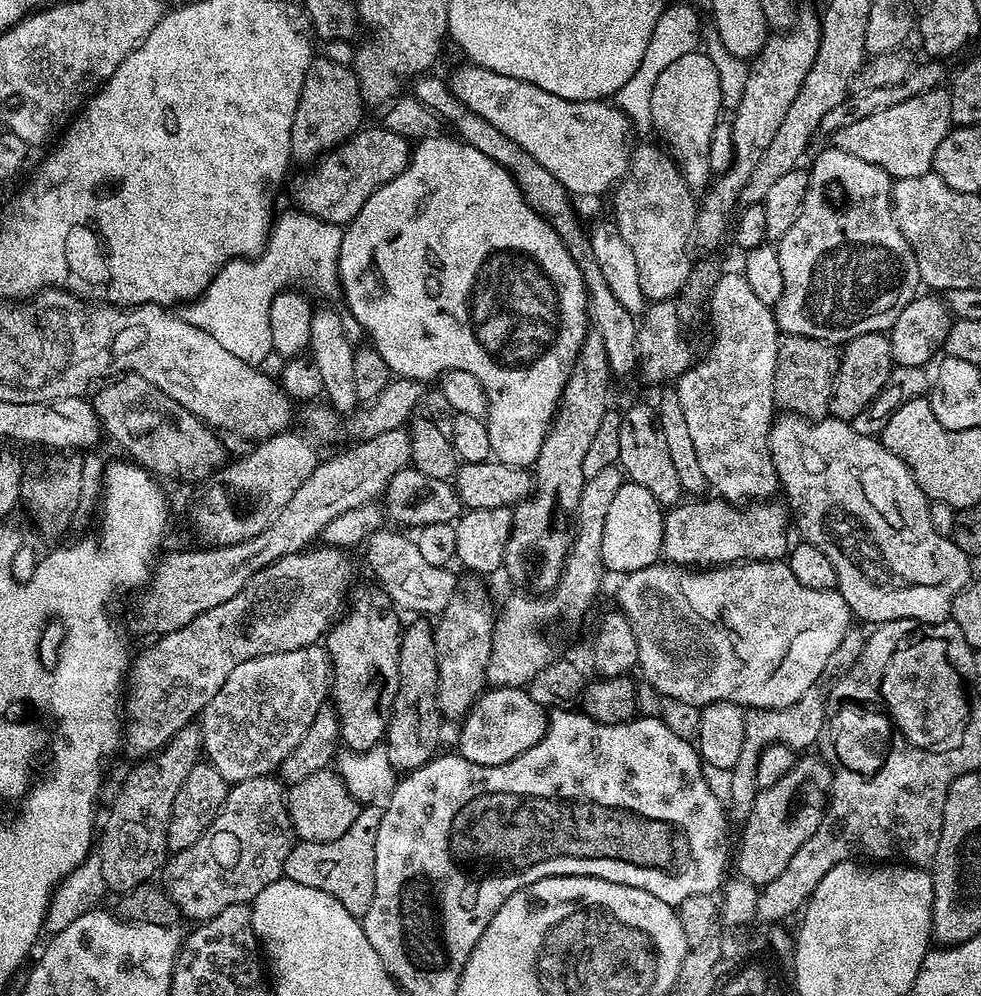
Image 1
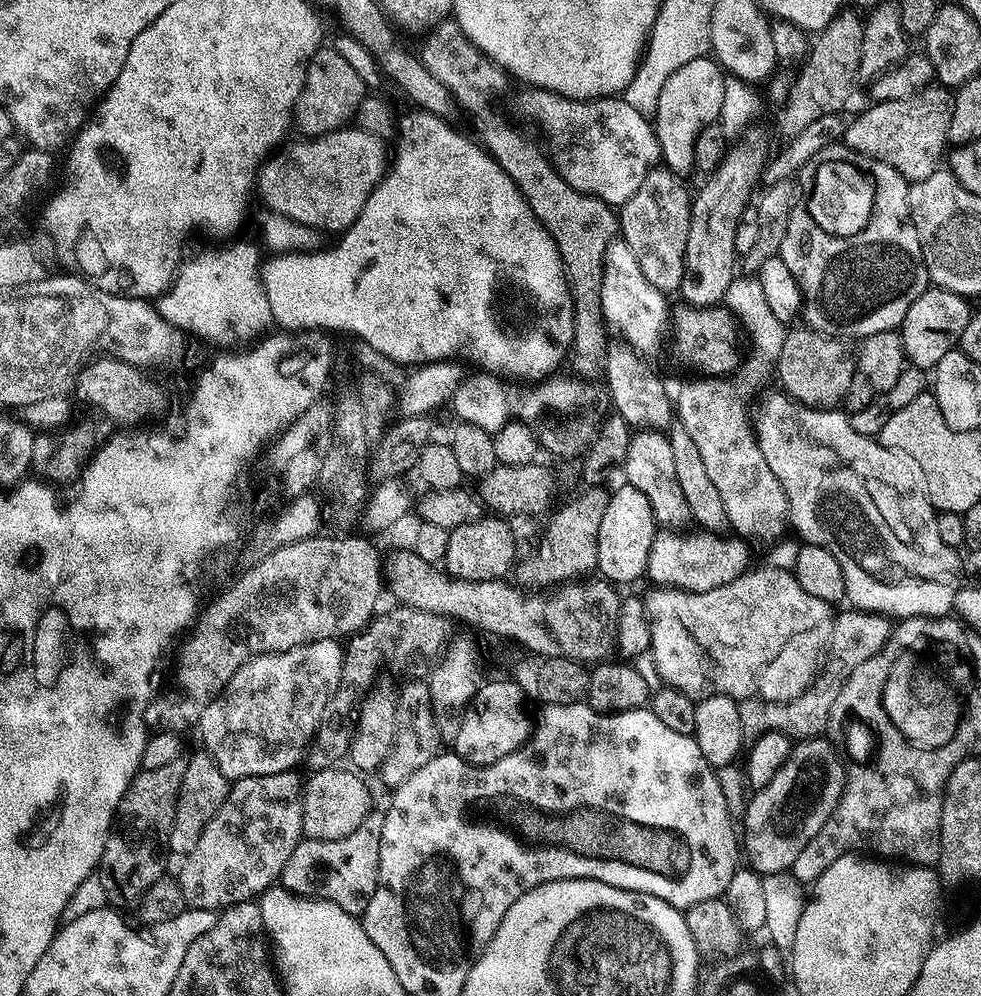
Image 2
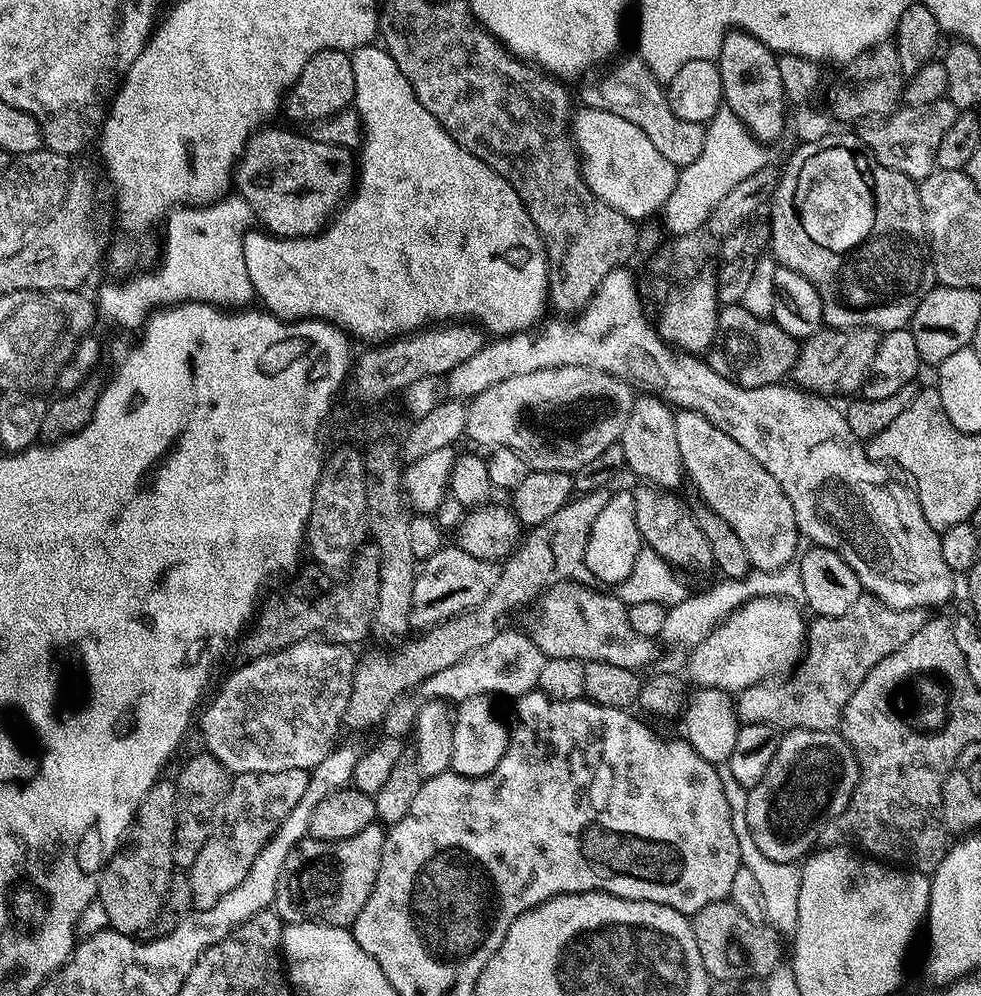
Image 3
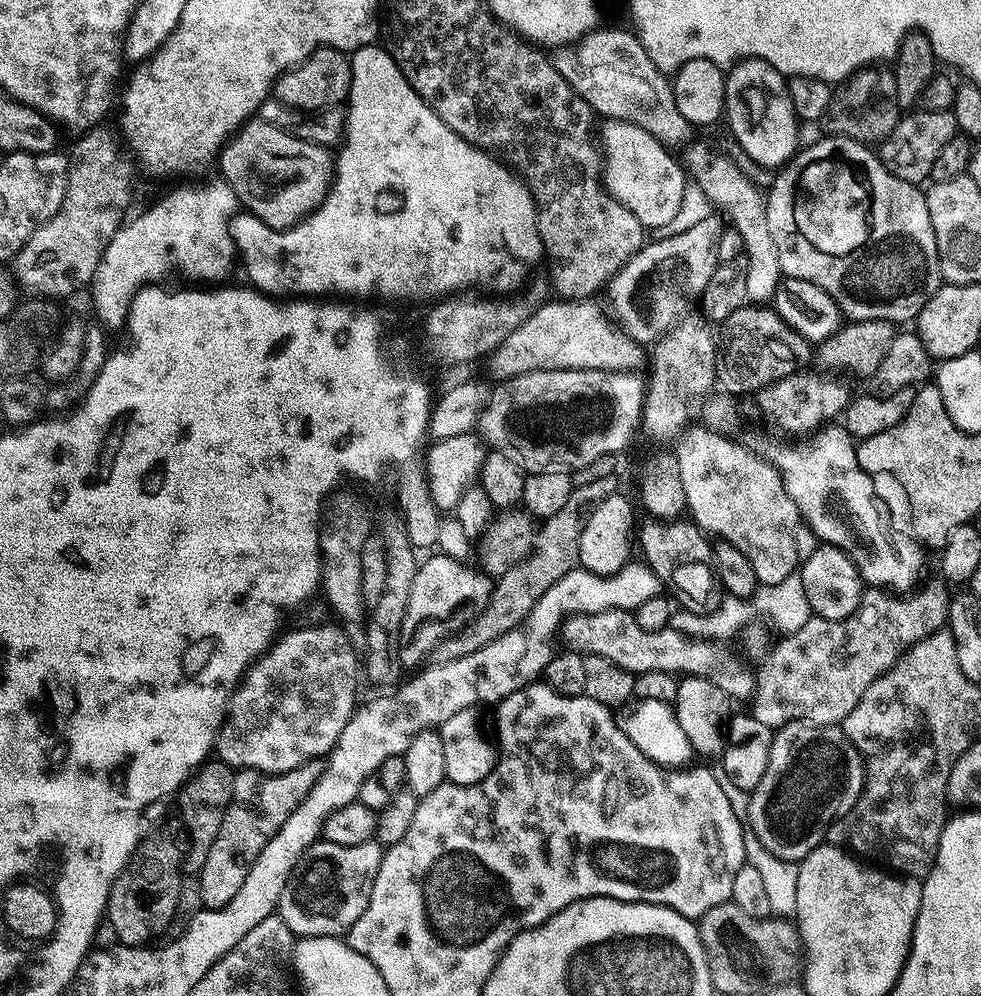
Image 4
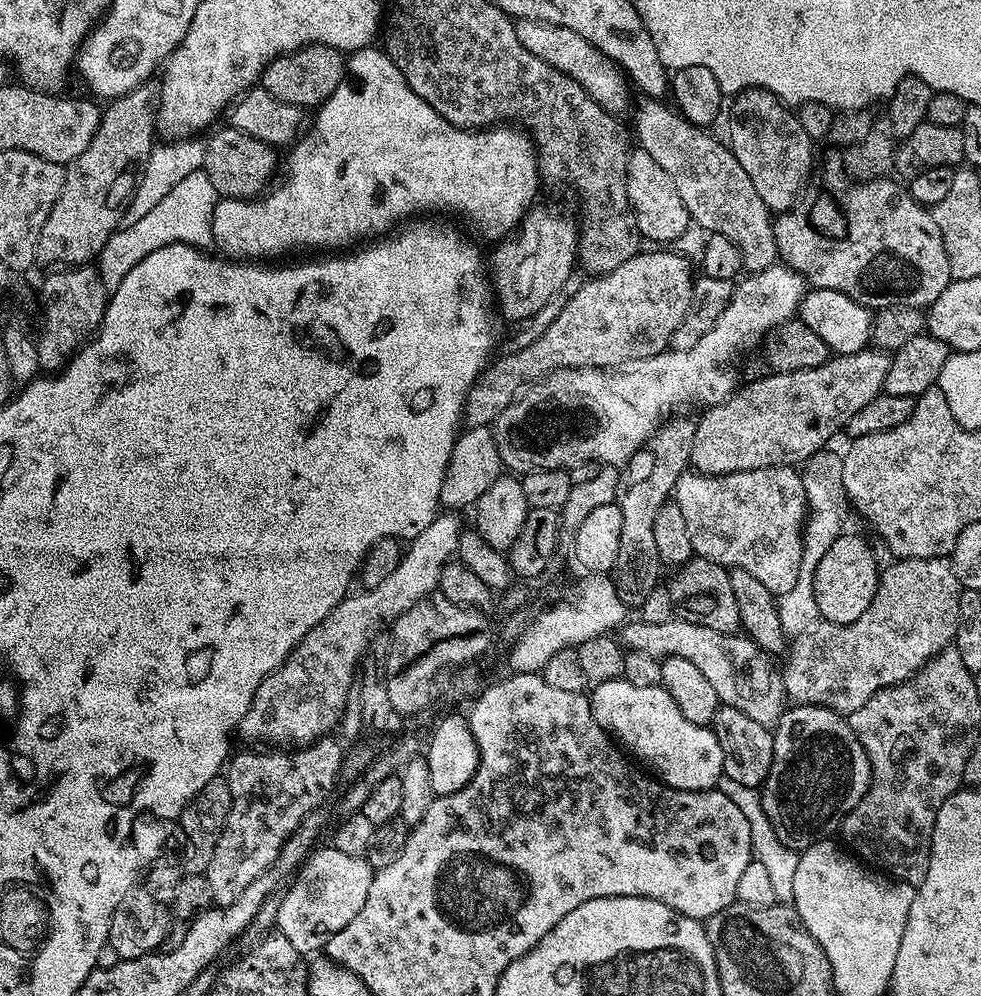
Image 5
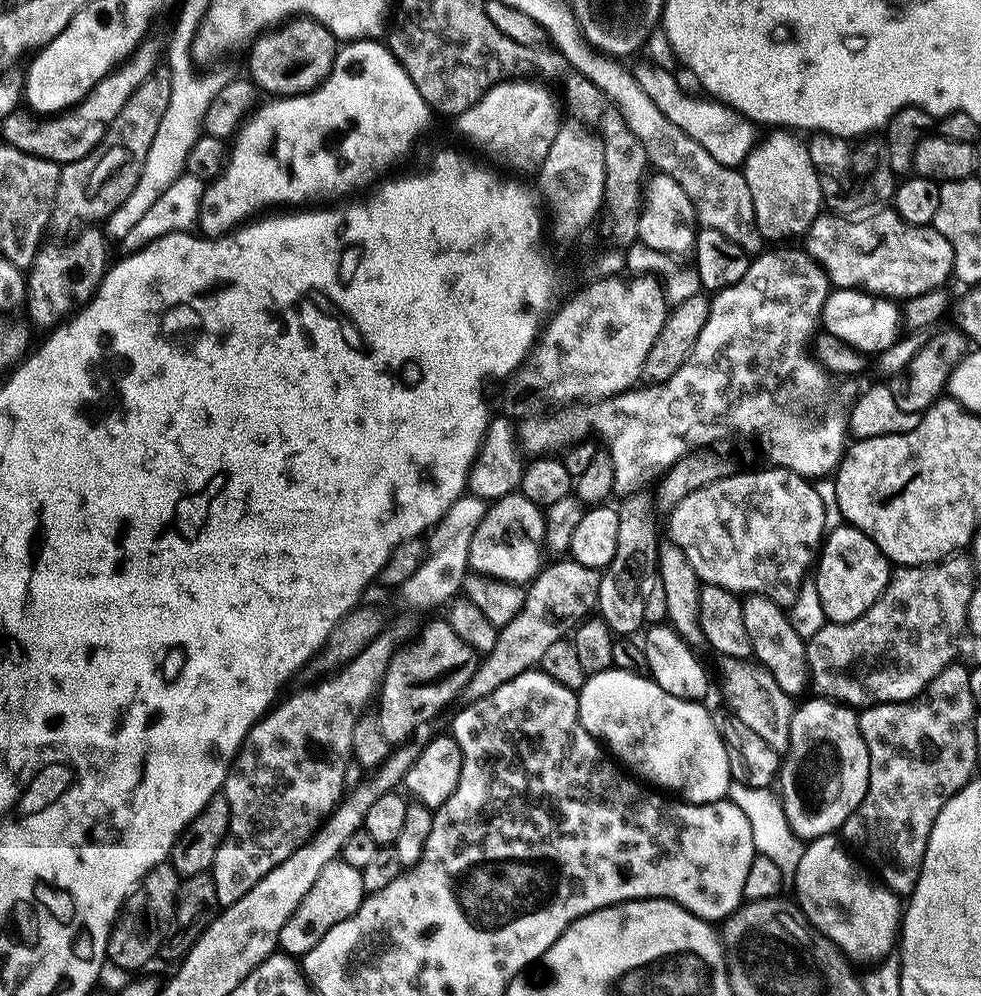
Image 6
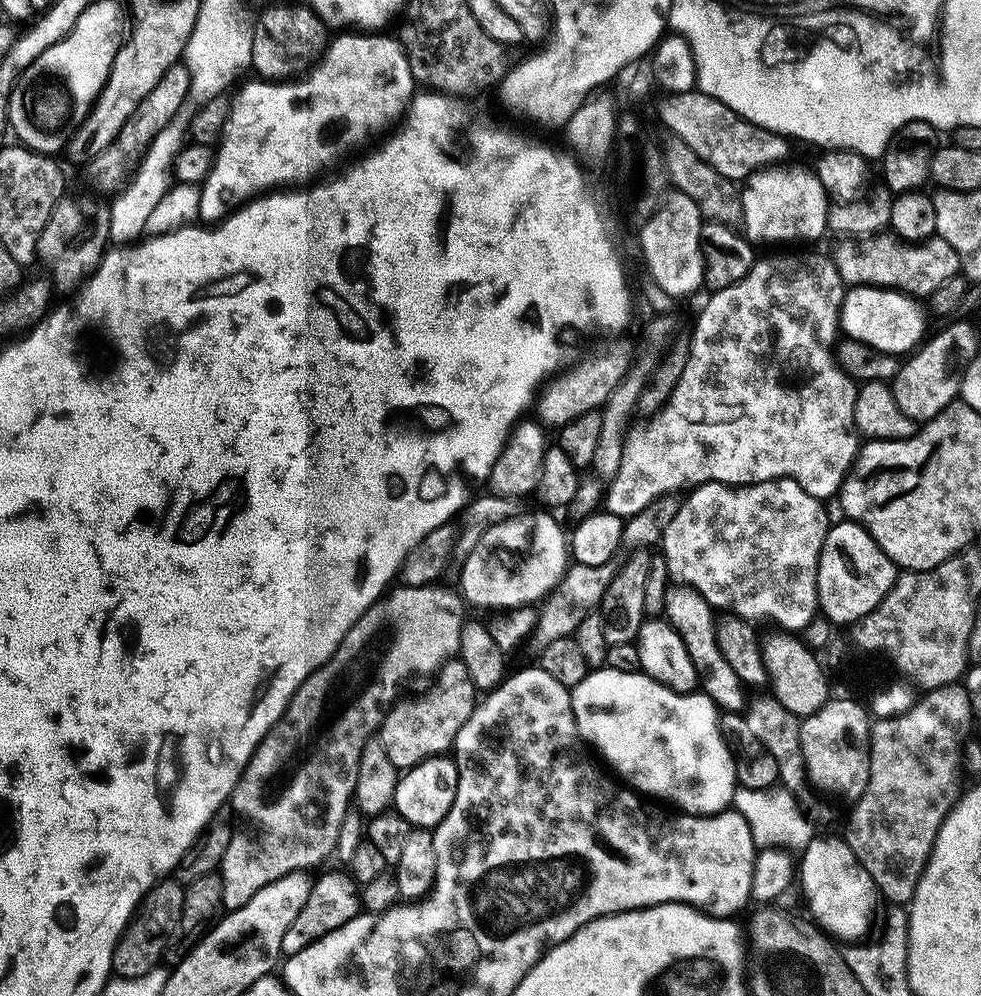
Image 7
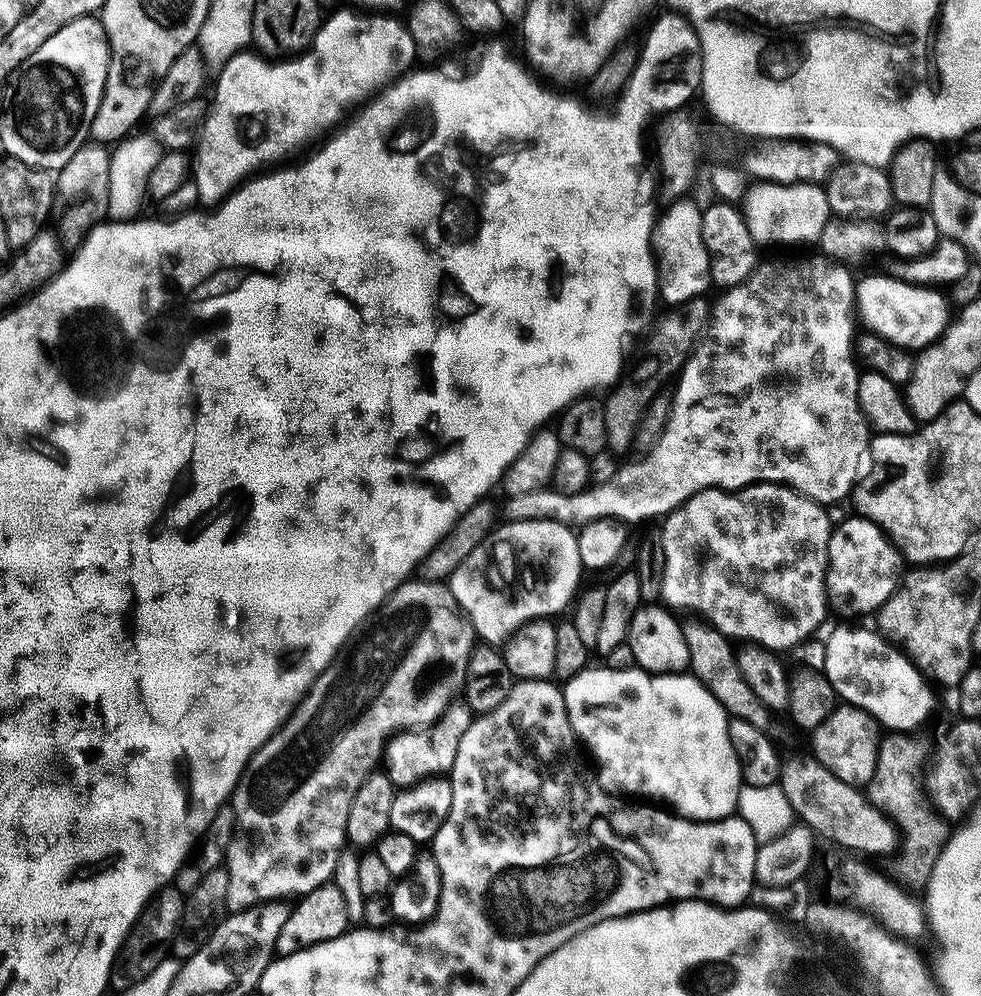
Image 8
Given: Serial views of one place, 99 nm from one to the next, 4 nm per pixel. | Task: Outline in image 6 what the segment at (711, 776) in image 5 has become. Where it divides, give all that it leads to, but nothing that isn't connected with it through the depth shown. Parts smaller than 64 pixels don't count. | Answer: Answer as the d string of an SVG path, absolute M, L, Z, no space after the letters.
M614 667L588 676L578 689L576 701L584 729L601 741L603 747L641 781L660 790L669 788L672 791L669 793L690 804L709 804L727 797L728 787L734 782L730 774L730 758L726 758L726 746L722 746L722 738L712 721L712 712L704 709L703 703L674 698L674 694L666 694L666 690L648 676L630 674Z

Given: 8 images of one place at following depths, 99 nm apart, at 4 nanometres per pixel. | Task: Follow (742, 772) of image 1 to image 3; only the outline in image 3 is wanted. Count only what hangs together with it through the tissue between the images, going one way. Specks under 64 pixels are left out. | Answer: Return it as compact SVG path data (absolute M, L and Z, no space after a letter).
M861 594L858 602L854 602L854 606L846 610L846 614L816 616L813 624L811 621L807 625L804 650L789 680L784 680L781 684L772 684L776 682L755 684L735 693L737 721L740 724L769 724L778 730L809 728L831 732L839 729L846 702L850 702L854 690L862 686L866 674L870 674L870 670L874 670L874 666L878 666L882 658L897 652L922 627L925 619L925 609L898 610L886 606L878 597L867 594Z

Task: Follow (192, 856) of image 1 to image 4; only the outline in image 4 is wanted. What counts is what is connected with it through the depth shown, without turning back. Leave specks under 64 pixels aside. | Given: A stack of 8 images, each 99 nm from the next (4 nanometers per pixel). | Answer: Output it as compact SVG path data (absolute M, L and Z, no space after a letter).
M314 759L289 772L269 774L255 772L253 768L241 768L233 775L232 801L224 813L224 821L218 830L218 838L214 838L214 846L210 846L210 854L206 854L206 866L202 866L198 877L200 902L205 909L224 908L226 902L230 902L230 898L238 894L250 866L258 858L258 854L262 854L262 846L266 846L266 842L274 838L282 822L286 822L286 818L290 818L290 814L300 805L302 798L310 794L314 782L318 782L321 767L321 761Z

